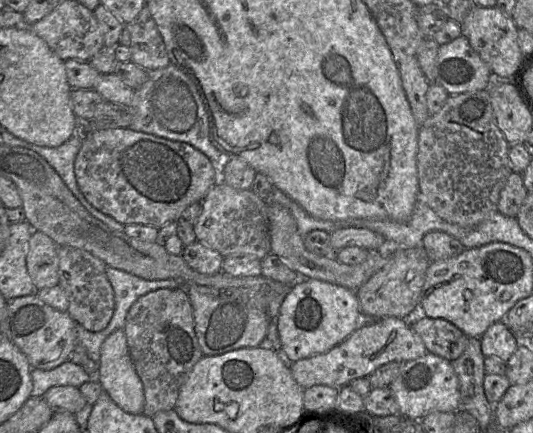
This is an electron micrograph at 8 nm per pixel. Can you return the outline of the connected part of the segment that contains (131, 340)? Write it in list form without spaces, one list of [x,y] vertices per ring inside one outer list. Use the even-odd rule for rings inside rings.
[[[161,288],[141,296],[130,307],[123,330],[143,384],[143,413],[153,417],[159,411],[174,409],[181,385],[204,356],[195,335],[193,309],[186,289]]]

